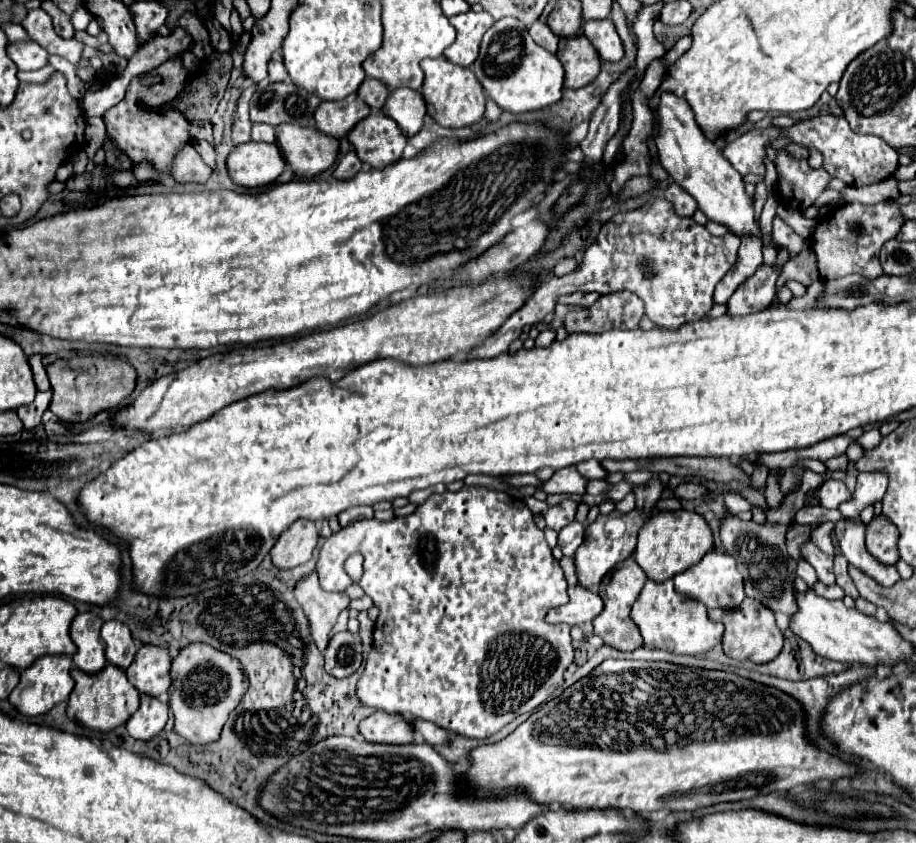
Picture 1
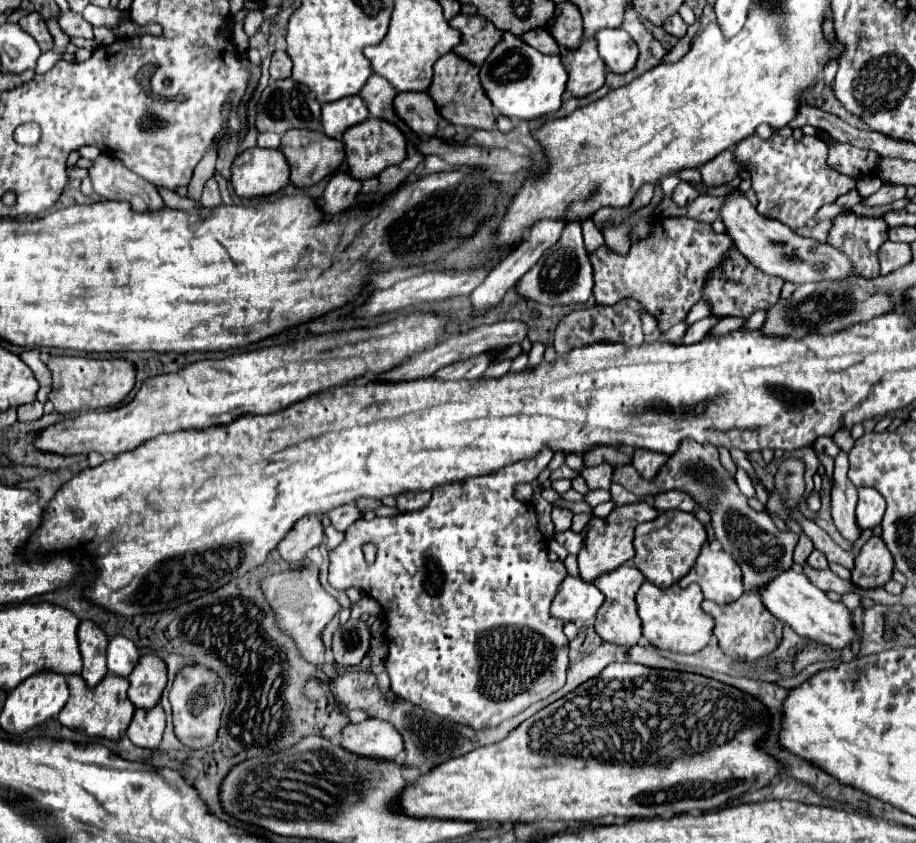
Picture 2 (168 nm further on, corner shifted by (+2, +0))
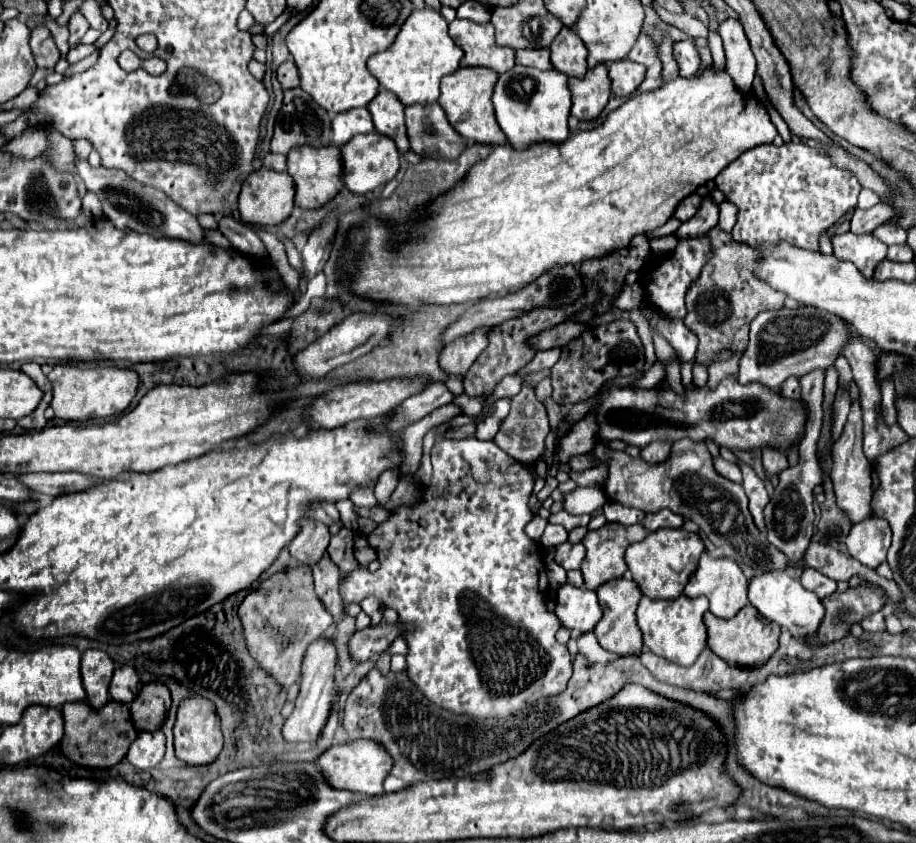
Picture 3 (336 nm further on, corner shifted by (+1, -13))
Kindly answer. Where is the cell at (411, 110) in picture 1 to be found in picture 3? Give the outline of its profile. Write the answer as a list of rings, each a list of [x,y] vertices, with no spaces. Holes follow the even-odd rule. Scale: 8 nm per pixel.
[[[436,102],[408,106],[406,128],[410,146],[420,156],[454,160],[466,148],[466,142],[450,126],[444,110]]]

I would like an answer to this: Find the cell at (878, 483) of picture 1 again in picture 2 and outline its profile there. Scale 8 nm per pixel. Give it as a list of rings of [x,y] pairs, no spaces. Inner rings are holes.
[[[871,487],[859,489],[859,503],[857,503],[857,525],[859,529],[873,529],[881,523],[885,513],[885,499],[873,491]]]

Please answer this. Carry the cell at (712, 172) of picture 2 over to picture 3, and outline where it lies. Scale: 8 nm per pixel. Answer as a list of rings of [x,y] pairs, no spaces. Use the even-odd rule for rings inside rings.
[[[706,194],[704,200],[702,200],[702,204],[700,204],[700,208],[698,208],[698,212],[696,212],[696,216],[692,216],[690,220],[686,220],[686,222],[678,228],[676,236],[678,236],[678,238],[696,236],[698,232],[702,234],[702,232],[714,228],[714,226],[718,224],[718,212],[720,212],[720,204],[718,204],[710,194]]]

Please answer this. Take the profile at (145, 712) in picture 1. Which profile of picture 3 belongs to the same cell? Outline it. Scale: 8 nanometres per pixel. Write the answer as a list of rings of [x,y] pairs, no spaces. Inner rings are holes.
[[[162,730],[138,732],[134,744],[128,750],[128,762],[136,768],[154,768],[164,756],[164,734]]]

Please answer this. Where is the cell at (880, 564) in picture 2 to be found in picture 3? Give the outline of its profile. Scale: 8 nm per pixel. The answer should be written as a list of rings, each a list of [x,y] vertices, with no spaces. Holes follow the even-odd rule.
[[[862,582],[856,588],[848,588],[846,592],[834,592],[822,600],[826,608],[826,616],[818,628],[818,634],[810,638],[816,644],[840,640],[848,634],[850,624],[860,622],[864,616],[878,612],[886,606],[886,596],[882,596],[882,588],[872,582]]]

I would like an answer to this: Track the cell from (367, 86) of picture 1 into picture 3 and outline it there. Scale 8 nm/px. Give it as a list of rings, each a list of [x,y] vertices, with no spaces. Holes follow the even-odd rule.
[[[380,88],[376,98],[368,104],[368,110],[372,114],[376,132],[380,132],[384,136],[390,136],[396,142],[400,154],[410,152],[406,126],[404,126],[404,106],[402,106],[402,102],[392,92]]]

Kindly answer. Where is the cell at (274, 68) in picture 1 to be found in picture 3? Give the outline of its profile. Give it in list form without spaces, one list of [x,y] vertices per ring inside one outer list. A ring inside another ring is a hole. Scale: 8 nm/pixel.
[[[286,60],[284,64],[278,66],[276,70],[276,76],[278,76],[278,82],[282,84],[282,88],[296,88],[300,84],[300,78],[298,78],[298,70],[296,70],[296,64],[290,60]]]

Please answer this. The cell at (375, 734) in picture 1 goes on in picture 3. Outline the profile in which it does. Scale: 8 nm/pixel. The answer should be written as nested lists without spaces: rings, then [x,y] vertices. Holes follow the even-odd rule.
[[[354,740],[354,742],[330,746],[316,760],[316,764],[322,768],[322,772],[326,774],[326,778],[334,788],[344,788],[344,790],[352,790],[368,796],[378,796],[384,792],[382,782],[386,780],[392,768],[392,760],[386,748],[382,748],[382,744],[374,744],[374,740]]]

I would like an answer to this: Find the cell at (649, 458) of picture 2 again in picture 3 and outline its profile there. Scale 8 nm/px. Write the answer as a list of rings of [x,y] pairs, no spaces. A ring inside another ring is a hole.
[[[652,442],[648,444],[640,456],[648,462],[648,464],[660,464],[660,462],[666,462],[668,456],[670,456],[670,442]]]

